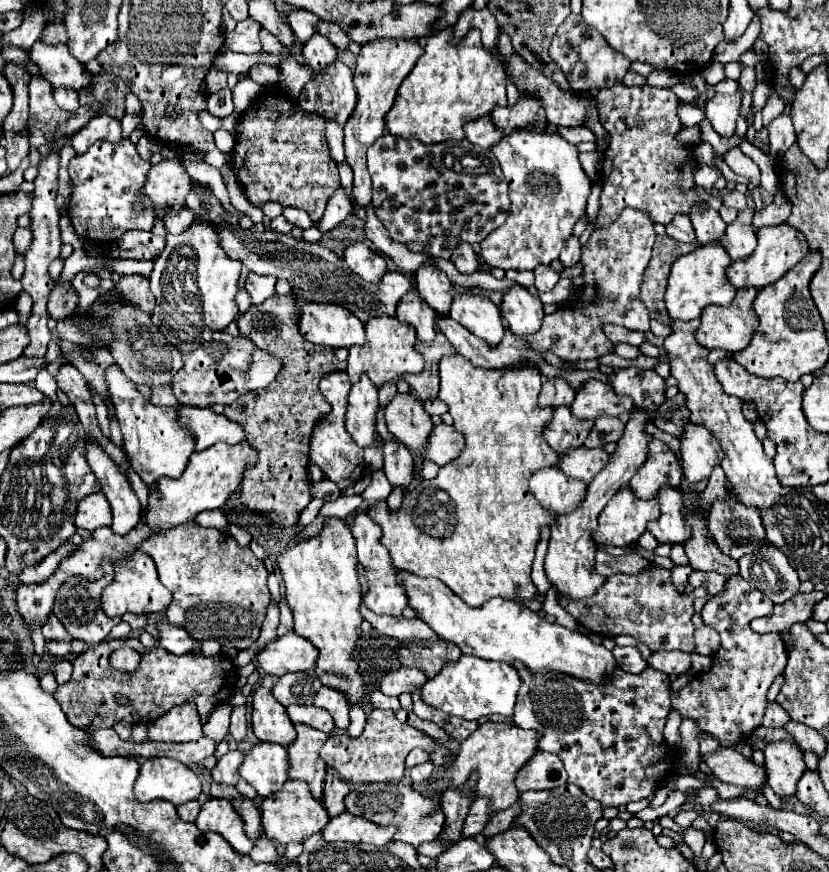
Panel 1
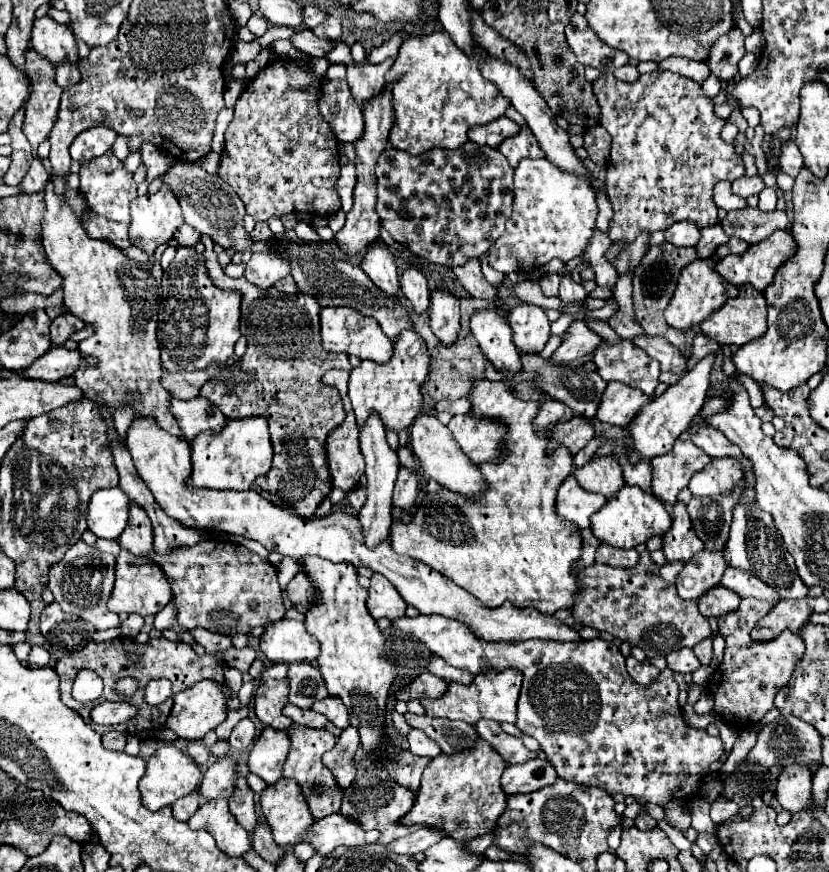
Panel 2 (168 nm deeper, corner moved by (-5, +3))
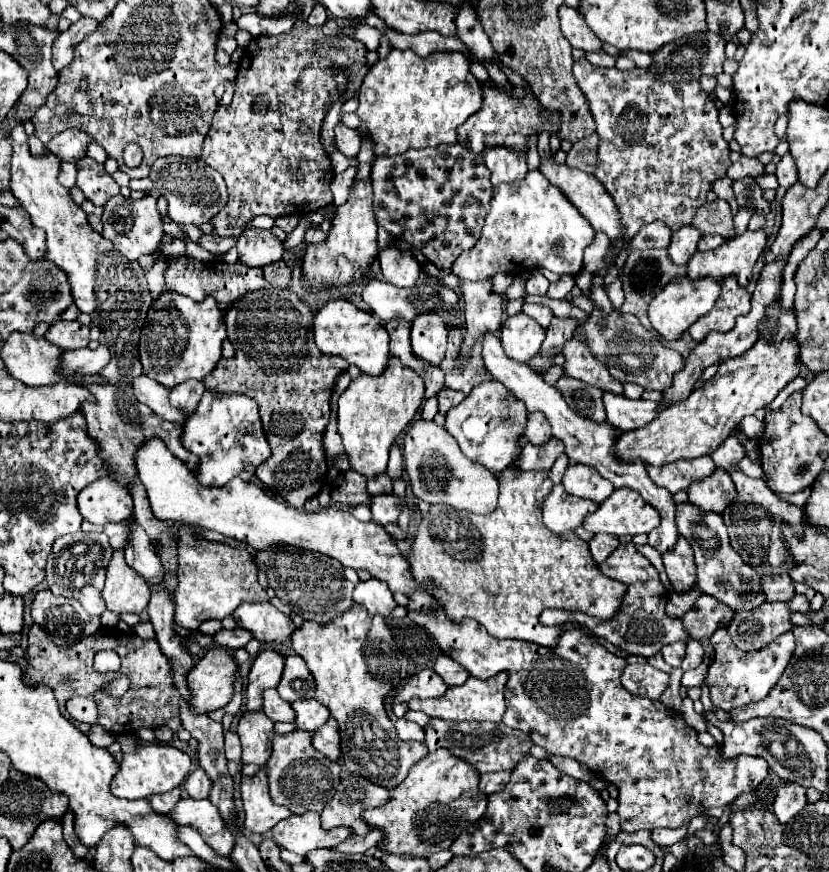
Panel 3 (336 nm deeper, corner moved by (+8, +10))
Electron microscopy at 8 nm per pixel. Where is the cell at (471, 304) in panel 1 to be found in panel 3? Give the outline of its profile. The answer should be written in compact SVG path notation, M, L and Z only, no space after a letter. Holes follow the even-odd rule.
M486 333L484 337L484 347L482 347L482 355L484 355L484 365L486 369L492 373L492 377L496 381L500 381L514 397L518 397L528 413L544 413L546 419L550 421L552 425L552 435L558 437L564 447L566 447L566 455L578 463L584 463L584 465L590 465L594 467L604 479L608 479L614 487L630 487L630 489L636 489L644 501L648 501L662 517L662 523L658 525L658 529L650 531L648 533L648 543L660 551L660 553L668 553L676 547L676 541L678 541L678 529L676 529L676 503L672 499L672 495L666 491L666 489L658 489L648 473L646 473L646 465L642 465L642 461L634 461L634 463L622 463L622 461L614 461L614 457L610 457L610 449L614 445L614 441L618 439L620 431L614 429L612 425L598 425L594 421L588 421L588 419L582 419L578 417L564 401L564 397L560 395L560 391L552 385L548 385L536 371L532 371L528 365L518 365L516 361L510 361L510 357L506 357L502 345L500 345L500 339L492 333Z

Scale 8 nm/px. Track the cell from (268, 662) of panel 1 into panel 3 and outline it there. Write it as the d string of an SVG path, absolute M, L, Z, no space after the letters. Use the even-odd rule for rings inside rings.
M270 601L266 603L242 603L232 613L238 627L248 629L264 643L286 643L294 633L292 619L278 611Z

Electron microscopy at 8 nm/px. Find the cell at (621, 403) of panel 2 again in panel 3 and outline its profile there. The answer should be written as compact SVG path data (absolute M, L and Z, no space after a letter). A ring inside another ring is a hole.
M604 393L604 407L608 423L612 423L620 431L640 429L658 415L658 405L654 401L644 401L644 399L630 401L622 395L612 395L612 393Z

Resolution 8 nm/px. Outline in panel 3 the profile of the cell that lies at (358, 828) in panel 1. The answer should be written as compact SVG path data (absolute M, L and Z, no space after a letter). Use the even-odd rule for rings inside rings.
M306 813L306 815L290 815L282 819L272 829L272 839L288 851L306 855L314 849L330 849L338 843L346 841L354 833L350 829L332 829L324 831L320 829L320 815L318 813Z

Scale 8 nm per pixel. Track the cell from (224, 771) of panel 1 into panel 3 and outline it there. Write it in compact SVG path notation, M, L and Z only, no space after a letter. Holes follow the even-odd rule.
M198 767L188 775L184 789L192 799L206 799L210 793L210 777L204 773L204 769Z

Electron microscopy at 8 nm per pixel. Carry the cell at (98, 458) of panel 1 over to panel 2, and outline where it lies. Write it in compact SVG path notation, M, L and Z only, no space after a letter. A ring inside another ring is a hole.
M131 502L129 508L129 522L127 528L119 536L121 548L129 550L135 556L149 558L149 550L153 546L153 528L147 512L139 508L135 502Z

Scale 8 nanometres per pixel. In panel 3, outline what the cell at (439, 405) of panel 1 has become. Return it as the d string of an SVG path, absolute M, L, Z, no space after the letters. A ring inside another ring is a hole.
M444 391L444 393L440 393L438 395L438 403L440 403L440 413L442 415L446 415L446 411L450 409L450 407L454 407L454 405L458 405L462 399L464 399L466 395L464 393L458 393L458 391Z

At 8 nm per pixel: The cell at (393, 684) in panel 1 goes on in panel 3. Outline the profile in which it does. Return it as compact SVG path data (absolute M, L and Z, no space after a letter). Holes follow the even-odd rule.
M422 669L408 679L408 683L394 695L394 701L406 703L410 699L438 699L446 693L446 689L448 685L436 671Z

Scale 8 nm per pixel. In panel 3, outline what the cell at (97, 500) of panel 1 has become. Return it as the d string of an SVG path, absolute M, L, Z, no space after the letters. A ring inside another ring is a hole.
M100 477L78 493L78 509L86 521L106 525L130 519L134 503L128 489L122 489L122 485L110 481L110 477Z

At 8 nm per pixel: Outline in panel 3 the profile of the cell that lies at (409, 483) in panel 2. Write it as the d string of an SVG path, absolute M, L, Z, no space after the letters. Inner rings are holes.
M374 495L372 497L372 521L378 525L396 523L402 511L402 501L394 495Z

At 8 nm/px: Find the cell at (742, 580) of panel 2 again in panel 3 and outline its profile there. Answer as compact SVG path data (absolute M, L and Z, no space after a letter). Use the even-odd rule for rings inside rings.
M788 573L782 575L768 575L762 581L766 601L790 601L796 591L794 591L794 581L790 579Z

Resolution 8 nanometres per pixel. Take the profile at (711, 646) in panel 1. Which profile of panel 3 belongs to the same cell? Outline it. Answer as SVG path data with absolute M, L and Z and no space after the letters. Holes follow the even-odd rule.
M688 641L688 647L686 647L686 657L682 661L682 671L688 671L688 669L696 669L700 663L702 663L702 645L698 641Z

